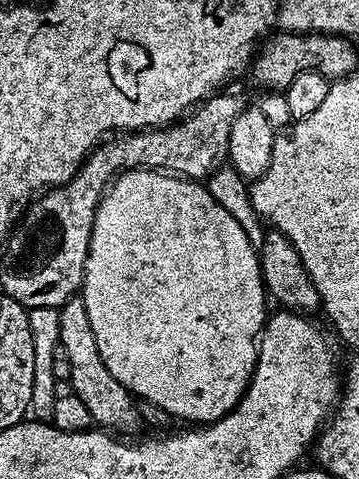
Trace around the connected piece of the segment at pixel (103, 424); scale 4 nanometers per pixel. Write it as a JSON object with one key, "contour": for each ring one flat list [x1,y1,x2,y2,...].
{"contour":[[73,297,67,299,58,310,60,313,58,317,59,347,66,349,66,354,70,356,70,377,67,382,72,386,70,387,71,394,76,395,78,401,83,401,97,428,108,433,134,430,140,423,140,411,136,408,138,406,137,400,131,391,126,390,120,384,118,377,114,377,114,373,110,373,110,369,106,369,106,365,102,365,102,353,98,353,98,341,94,341,94,328,90,326,90,317,86,313,86,301,83,297]]}

